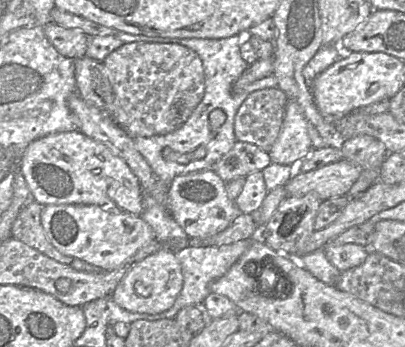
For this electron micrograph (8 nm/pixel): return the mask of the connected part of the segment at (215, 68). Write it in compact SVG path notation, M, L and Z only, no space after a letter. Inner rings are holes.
M234 35L223 39L185 38L158 40L158 42L163 43L176 43L195 51L202 60L205 74L204 97L182 126L166 135L133 138L136 149L147 161L162 184L169 185L177 176L213 169L214 165L232 149L237 141L234 134L234 119L244 100L254 91L277 87L277 79L271 74L252 82L243 92L239 94L233 93L232 87L234 83L249 66L240 53L240 45L245 36ZM166 148L181 156L187 155L190 160L186 163L166 161L163 157Z

